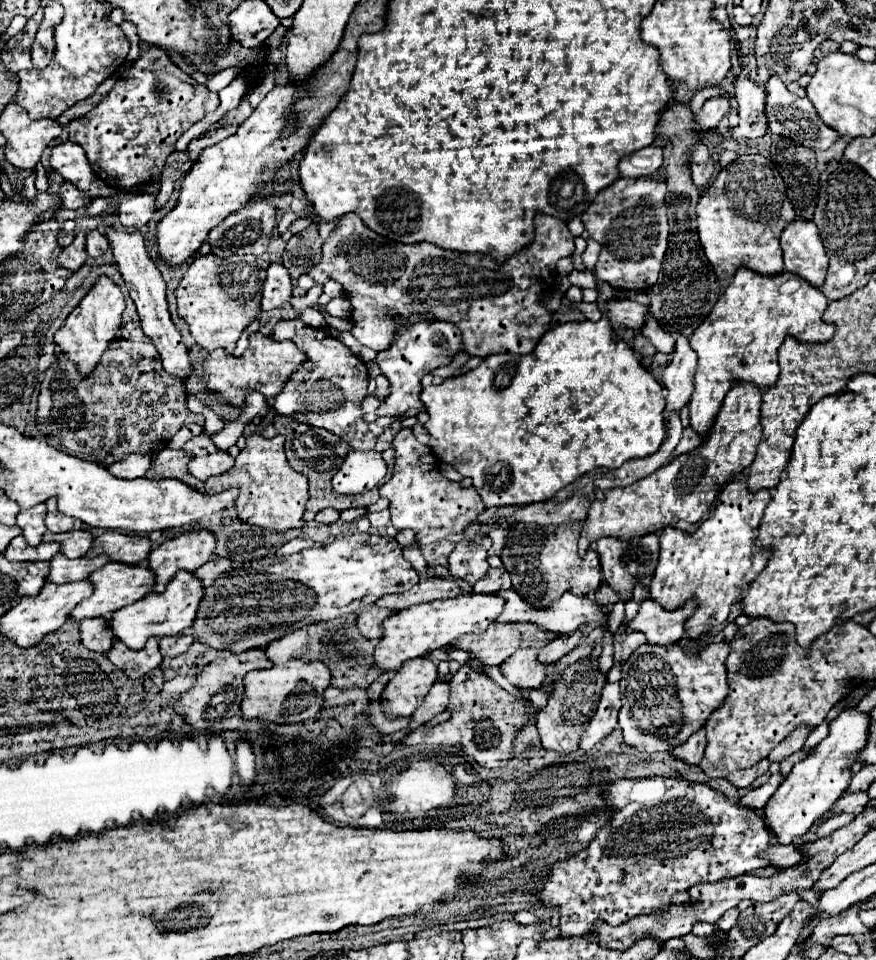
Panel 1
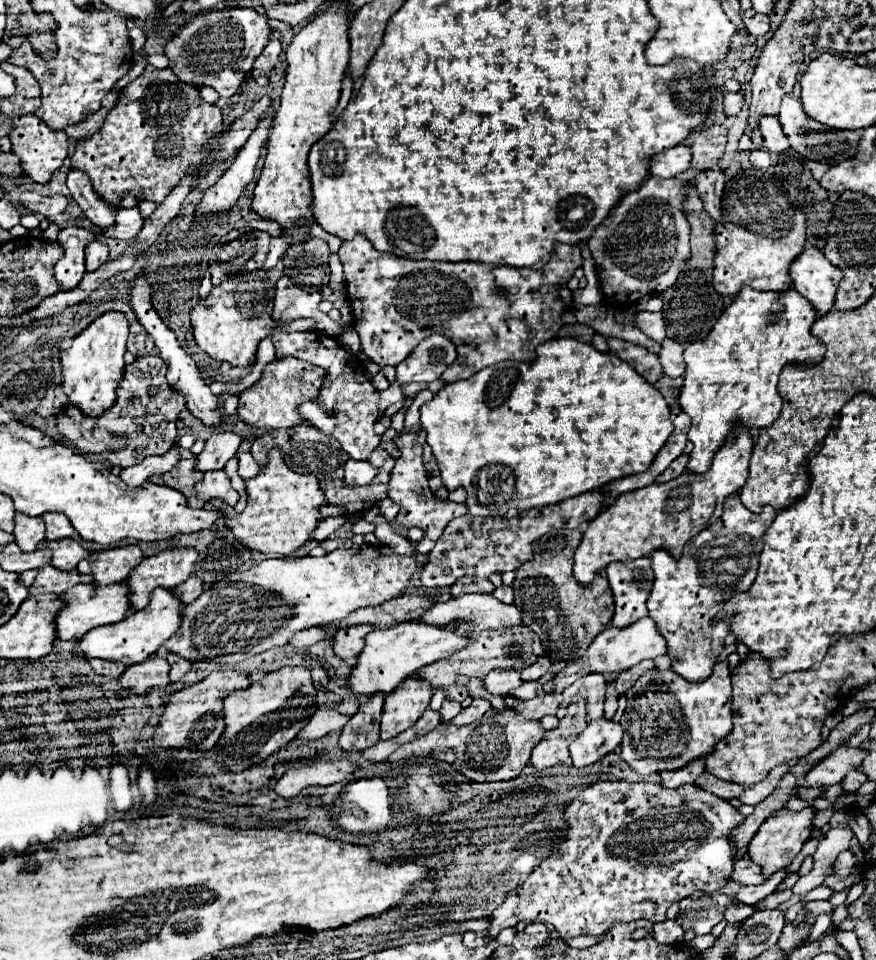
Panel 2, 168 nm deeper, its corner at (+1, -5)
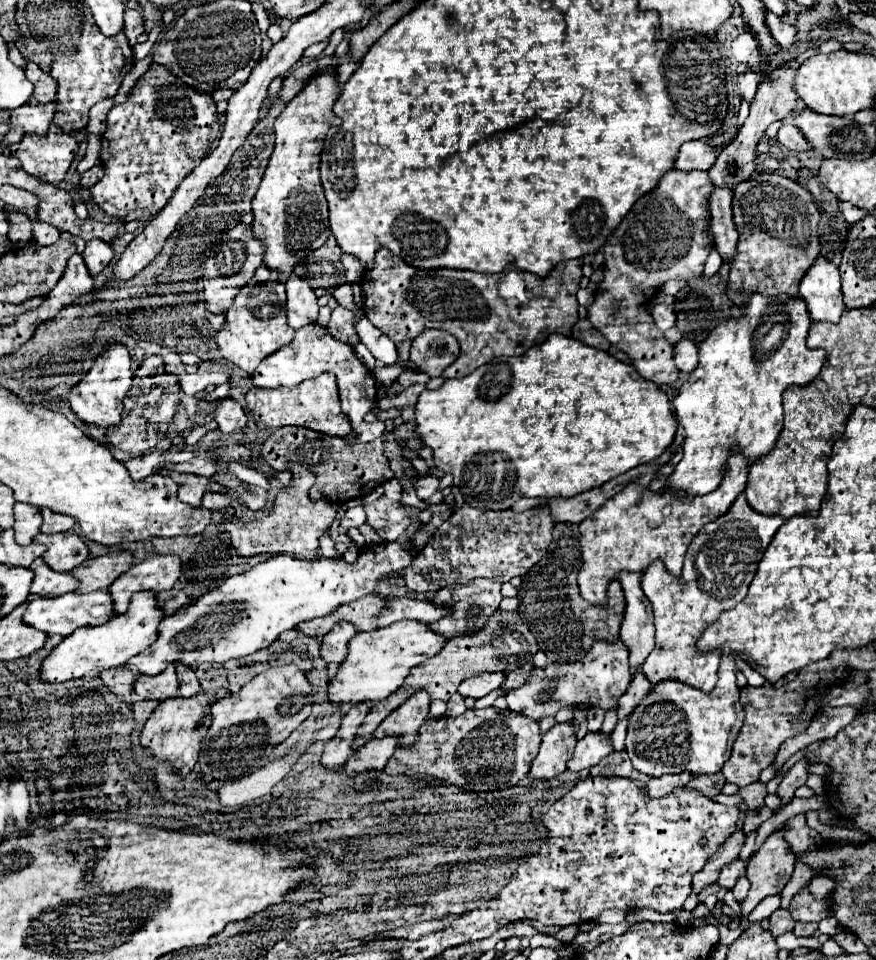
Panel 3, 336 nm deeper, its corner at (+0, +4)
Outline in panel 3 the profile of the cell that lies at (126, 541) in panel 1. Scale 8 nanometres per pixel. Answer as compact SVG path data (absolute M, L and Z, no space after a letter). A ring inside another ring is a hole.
M129 550L111 552L105 556L89 558L79 568L73 570L73 576L81 582L77 592L93 592L93 590L107 590L117 576L127 572L133 566L133 554Z

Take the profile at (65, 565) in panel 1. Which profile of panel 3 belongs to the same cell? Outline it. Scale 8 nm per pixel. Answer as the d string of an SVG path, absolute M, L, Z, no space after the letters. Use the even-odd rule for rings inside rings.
M43 558L33 560L29 566L35 572L31 592L39 596L61 596L63 592L75 592L79 586L79 580L69 572L55 572L45 564Z

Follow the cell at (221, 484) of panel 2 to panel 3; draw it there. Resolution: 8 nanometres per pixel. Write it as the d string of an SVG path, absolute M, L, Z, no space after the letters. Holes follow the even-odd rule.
M207 492L207 496L203 496L203 506L209 510L225 510L231 504L231 496L229 494L219 494L219 492Z

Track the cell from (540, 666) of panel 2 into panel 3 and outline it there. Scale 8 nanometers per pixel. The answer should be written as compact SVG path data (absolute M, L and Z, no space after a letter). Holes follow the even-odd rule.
M533 664L527 666L527 670L513 670L513 672L507 672L507 678L505 682L501 684L501 688L505 690L513 690L513 688L521 688L525 684L525 680L531 676L531 672L535 670Z

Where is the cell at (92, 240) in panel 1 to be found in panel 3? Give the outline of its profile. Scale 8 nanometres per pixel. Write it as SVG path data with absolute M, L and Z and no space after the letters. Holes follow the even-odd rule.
M89 240L83 250L83 260L85 260L91 276L99 274L113 260L113 256L115 256L115 252L113 252L111 244L107 244L103 240Z

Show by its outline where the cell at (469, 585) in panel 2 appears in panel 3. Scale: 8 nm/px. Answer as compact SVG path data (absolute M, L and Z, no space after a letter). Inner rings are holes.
M475 578L467 584L451 584L449 588L441 588L433 596L433 600L437 604L451 604L451 608L455 608L455 612L447 620L441 620L439 624L431 626L437 632L443 632L447 638L451 638L455 636L455 632L475 632L475 628L481 628L487 622L487 616L491 616L491 612L499 608L501 584L489 578Z

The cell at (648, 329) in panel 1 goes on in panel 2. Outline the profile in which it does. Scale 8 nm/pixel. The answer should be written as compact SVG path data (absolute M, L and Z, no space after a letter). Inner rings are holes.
M672 339L662 341L662 351L660 351L660 363L664 367L664 373L668 377L682 377L686 371L686 363L684 363L684 347L680 343L674 343Z

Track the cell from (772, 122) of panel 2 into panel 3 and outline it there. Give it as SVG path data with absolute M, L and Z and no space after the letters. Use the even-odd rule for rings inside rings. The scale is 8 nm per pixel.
M783 124L777 132L777 140L789 150L809 150L811 148L805 136L799 132L799 128L793 124Z

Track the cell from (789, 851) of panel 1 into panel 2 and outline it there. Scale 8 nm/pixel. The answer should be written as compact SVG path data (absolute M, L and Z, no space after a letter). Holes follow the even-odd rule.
M748 857L736 861L736 865L734 865L734 877L732 879L736 883L740 883L740 885L760 885L760 883L764 883L762 869L758 869L758 865L752 863Z

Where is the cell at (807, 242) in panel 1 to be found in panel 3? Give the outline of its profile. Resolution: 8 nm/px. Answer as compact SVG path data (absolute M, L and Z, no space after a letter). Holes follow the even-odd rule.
M819 256L803 276L799 296L805 300L813 320L837 322L845 310L839 268L831 260Z

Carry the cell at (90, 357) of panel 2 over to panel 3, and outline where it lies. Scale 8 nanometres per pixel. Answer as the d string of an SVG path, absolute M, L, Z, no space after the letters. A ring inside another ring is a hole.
M121 342L105 344L103 352L93 360L93 366L85 376L87 376L85 380L71 386L71 392L69 392L71 410L77 414L81 422L89 422L89 424L103 426L103 428L119 424L121 410L123 410L121 400L127 394L127 388L131 388L131 378L133 378L131 356L127 348Z

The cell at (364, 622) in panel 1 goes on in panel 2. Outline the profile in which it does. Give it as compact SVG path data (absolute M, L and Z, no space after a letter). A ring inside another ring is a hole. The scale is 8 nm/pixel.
M354 625L354 627L346 627L340 629L334 635L334 653L340 659L354 659L358 657L358 653L364 647L364 637L372 631L370 625Z

